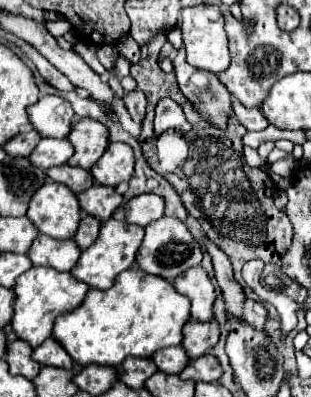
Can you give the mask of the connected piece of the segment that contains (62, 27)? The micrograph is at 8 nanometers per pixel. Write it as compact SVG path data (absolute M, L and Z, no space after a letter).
M59 19L55 22L46 21L45 27L54 37L62 36L72 30L70 23L63 19Z

